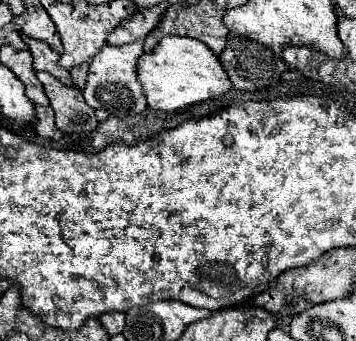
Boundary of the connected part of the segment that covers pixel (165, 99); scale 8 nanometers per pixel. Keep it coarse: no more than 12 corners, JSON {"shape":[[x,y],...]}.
{"shape":[[192,37],[138,61],[148,105],[168,113],[232,89]]}

